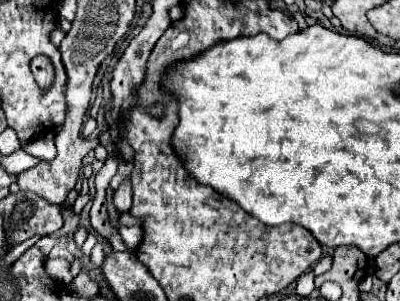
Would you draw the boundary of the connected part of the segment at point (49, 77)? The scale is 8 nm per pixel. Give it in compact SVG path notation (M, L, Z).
M37 55L33 61L31 61L31 71L35 71L35 81L41 89L49 89L49 85L53 85L55 81L55 69L53 69L53 63L43 57L43 55Z

